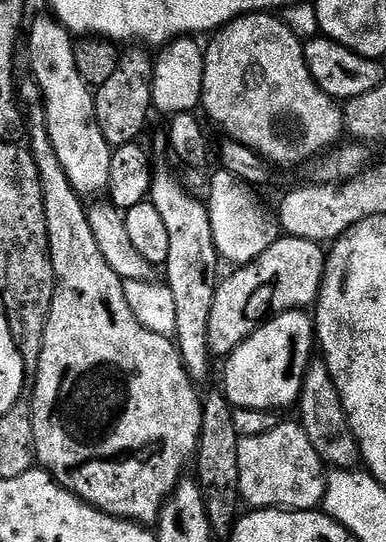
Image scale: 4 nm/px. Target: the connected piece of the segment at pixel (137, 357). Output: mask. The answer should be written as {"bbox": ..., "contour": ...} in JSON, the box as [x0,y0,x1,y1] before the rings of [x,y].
{"bbox":[21,81,204,525],"contour":[[[28,81],[24,87],[22,84],[21,99],[27,106],[25,119],[29,124],[29,135],[31,131],[29,150],[35,156],[35,164],[39,170],[41,193],[45,205],[45,221],[47,222],[49,245],[51,246],[51,260],[55,270],[55,297],[51,306],[50,317],[47,318],[47,328],[43,334],[43,349],[37,360],[39,368],[35,371],[35,399],[30,400],[31,424],[35,434],[35,458],[40,468],[50,471],[60,481],[65,480],[70,491],[91,504],[92,507],[99,508],[106,515],[116,515],[118,519],[129,519],[132,523],[151,525],[158,520],[163,511],[163,506],[167,504],[167,500],[171,498],[175,488],[184,478],[185,472],[183,470],[186,469],[187,462],[190,459],[192,462],[196,458],[201,437],[204,400],[201,395],[199,399],[198,393],[195,392],[197,390],[196,384],[187,372],[178,346],[168,336],[153,333],[149,329],[145,329],[141,325],[141,321],[137,321],[137,317],[133,313],[133,309],[129,309],[129,301],[125,297],[124,280],[120,279],[117,273],[113,273],[113,269],[107,264],[105,257],[101,257],[101,249],[97,249],[97,237],[93,237],[93,229],[89,229],[87,207],[85,203],[82,203],[84,200],[69,181],[69,177],[57,157],[53,141],[47,132],[47,112],[40,106],[39,84],[34,81]]]}

